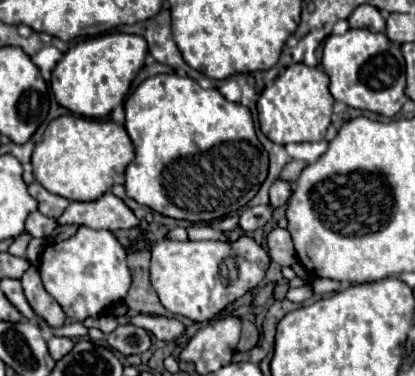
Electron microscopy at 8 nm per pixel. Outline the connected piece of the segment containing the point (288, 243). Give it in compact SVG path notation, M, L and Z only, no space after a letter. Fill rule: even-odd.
M274 230L272 234L270 234L270 238L268 238L268 246L270 246L270 250L272 250L272 258L276 260L276 262L280 262L280 264L288 264L288 262L292 262L292 260L296 260L296 254L292 252L294 248L292 248L292 240L290 240L290 234L288 234L288 230ZM282 250L290 250L290 254L288 252L282 252Z

